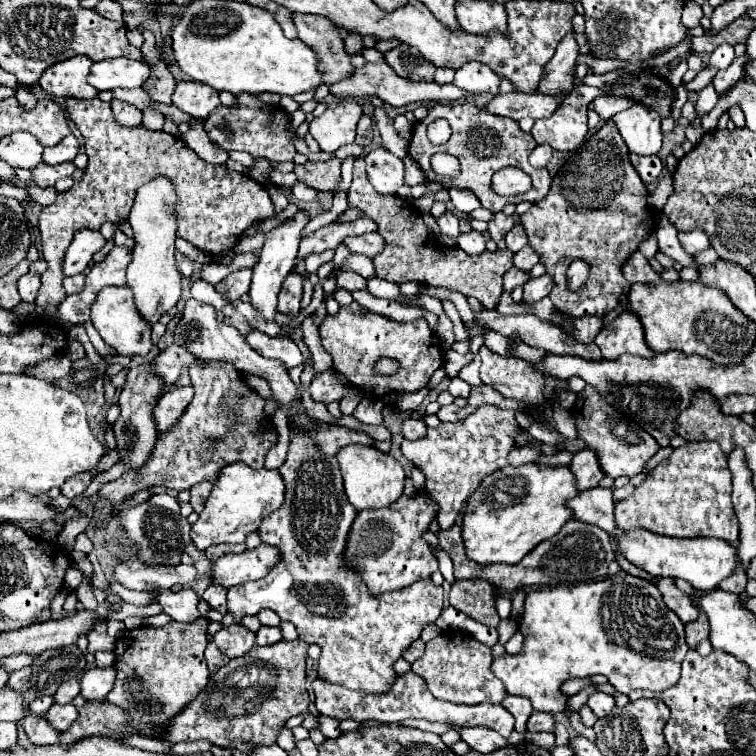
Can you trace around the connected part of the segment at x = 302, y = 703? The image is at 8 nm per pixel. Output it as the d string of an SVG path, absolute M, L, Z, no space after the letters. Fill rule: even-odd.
M304 639L280 641L272 647L252 647L248 655L230 659L228 665L210 675L210 681L188 707L172 719L164 739L170 743L206 739L218 747L250 753L258 745L274 745L280 729L294 715L308 713L306 689L308 643Z

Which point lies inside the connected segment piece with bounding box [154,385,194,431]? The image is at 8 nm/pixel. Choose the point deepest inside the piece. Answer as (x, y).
(171, 406)

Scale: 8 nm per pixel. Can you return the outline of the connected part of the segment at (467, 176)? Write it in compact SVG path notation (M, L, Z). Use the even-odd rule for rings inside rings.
M438 103L428 111L428 115L422 121L418 121L412 127L412 139L410 139L410 145L408 145L408 157L412 157L420 165L420 169L424 171L428 181L436 181L444 189L468 189L480 199L482 207L498 213L508 203L514 203L514 205L522 203L522 201L538 203L548 193L548 189L550 189L548 169L536 169L536 167L532 167L528 163L528 155L530 155L530 151L534 147L536 147L536 141L532 139L532 135L524 133L514 119L500 119L500 115L492 115L492 113L488 113L484 109L478 109L476 105L470 105L470 103L460 103L460 105L440 105ZM438 117L448 119L448 123L452 127L452 135L444 145L432 145L426 139L428 123L438 119ZM434 153L450 153L450 155L454 155L462 165L462 173L456 179L442 179L438 175L430 175L430 157ZM506 165L518 167L518 169L526 171L532 177L532 189L528 193L518 195L518 197L500 197L500 195L492 193L490 179L492 179L494 171L498 171L498 169L502 169Z

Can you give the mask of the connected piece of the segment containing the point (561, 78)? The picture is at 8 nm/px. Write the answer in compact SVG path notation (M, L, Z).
M570 31L566 35L554 57L548 61L542 81L538 85L538 93L552 93L560 95L572 89L572 75L574 75L574 63L578 57L578 41L576 41L576 31Z

